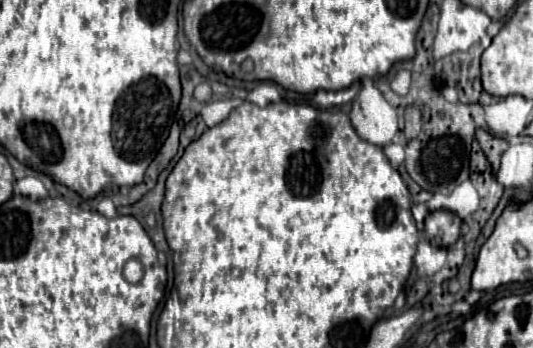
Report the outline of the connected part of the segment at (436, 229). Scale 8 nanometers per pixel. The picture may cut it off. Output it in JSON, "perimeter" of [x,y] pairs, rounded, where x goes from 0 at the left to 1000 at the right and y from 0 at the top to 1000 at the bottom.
{"perimeter":[[[826,601],[826,606],[811,606],[799,624],[799,670],[807,681],[826,681],[822,704],[829,704],[829,710],[841,710],[859,693],[863,647],[867,647],[867,629],[848,606]]]}

